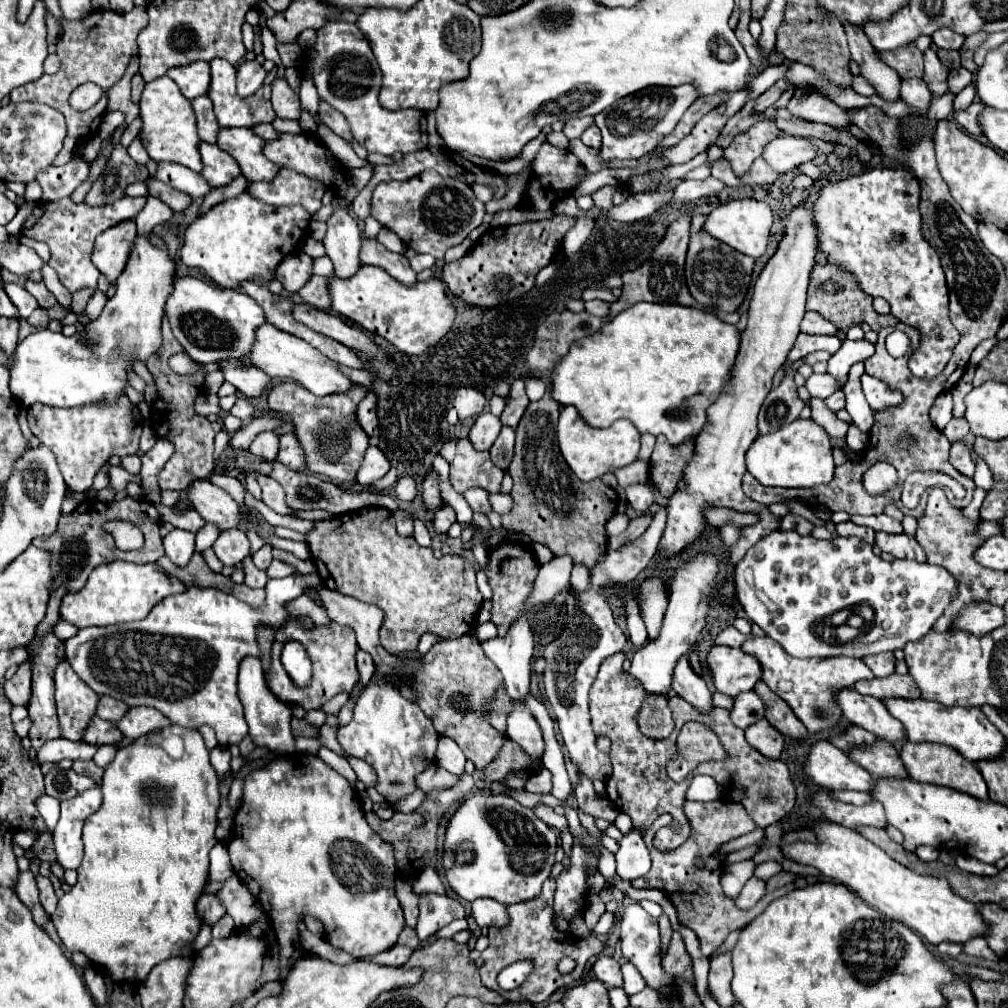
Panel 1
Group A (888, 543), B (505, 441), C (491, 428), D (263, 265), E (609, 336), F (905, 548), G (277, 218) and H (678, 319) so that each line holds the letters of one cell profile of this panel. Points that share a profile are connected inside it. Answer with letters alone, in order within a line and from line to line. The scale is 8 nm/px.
A F
B
C
D G
E H

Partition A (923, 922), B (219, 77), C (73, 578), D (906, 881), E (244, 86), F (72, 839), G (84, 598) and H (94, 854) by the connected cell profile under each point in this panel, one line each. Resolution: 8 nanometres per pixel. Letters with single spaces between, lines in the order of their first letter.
A D
B
C
E
F
G
H

